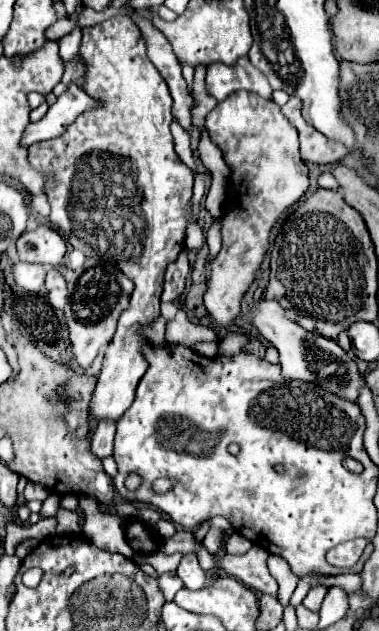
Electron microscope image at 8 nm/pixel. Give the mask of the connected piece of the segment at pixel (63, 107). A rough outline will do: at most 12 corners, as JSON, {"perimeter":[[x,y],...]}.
{"perimeter":[[72,83],[38,123],[28,125],[20,143],[64,133],[84,109],[94,109],[88,93]]}

